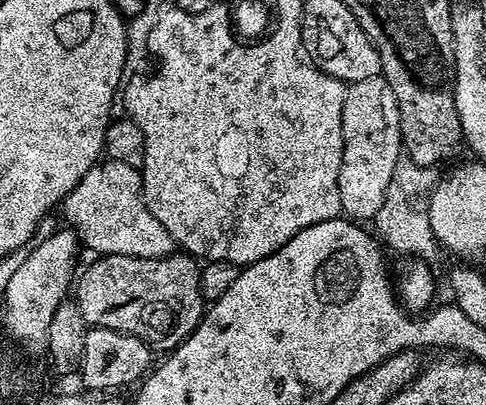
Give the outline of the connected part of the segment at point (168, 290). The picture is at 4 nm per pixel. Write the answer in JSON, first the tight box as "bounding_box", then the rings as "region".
{"bounding_box":[74,254,206,350],"region":[[[173,254],[162,258],[101,255],[84,273],[79,273],[74,284],[74,303],[85,324],[91,327],[125,332],[153,350],[171,350],[194,331],[206,311],[206,301],[200,289],[200,270],[201,265],[187,254]]]}

